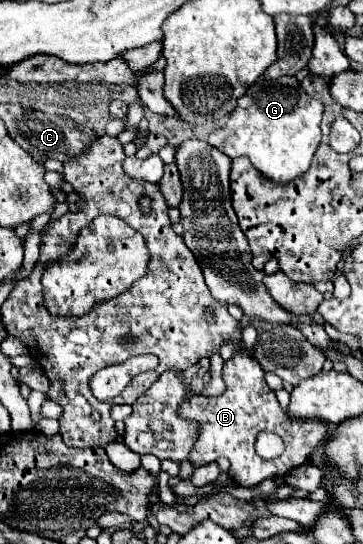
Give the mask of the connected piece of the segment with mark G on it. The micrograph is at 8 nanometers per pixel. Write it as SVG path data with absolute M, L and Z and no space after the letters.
M281 77L277 81L257 79L237 101L237 109L231 113L227 125L213 131L207 141L231 159L241 155L249 157L251 163L275 183L287 183L309 169L321 141L321 119L323 105L311 99L295 77Z

